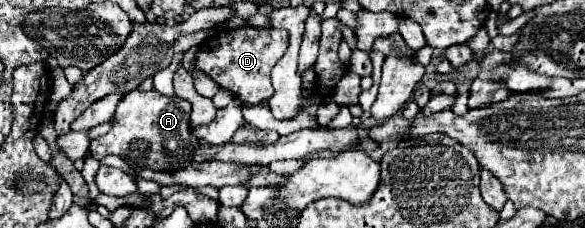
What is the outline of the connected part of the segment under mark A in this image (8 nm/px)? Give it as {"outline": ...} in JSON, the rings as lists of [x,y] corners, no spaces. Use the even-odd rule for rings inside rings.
{"outline":[[[133,90],[125,94],[117,104],[111,130],[89,144],[91,156],[101,160],[109,154],[115,154],[129,166],[151,166],[153,170],[175,172],[177,168],[191,164],[193,148],[197,146],[197,140],[189,134],[189,116],[191,104],[183,98],[167,98],[155,90]]]}

